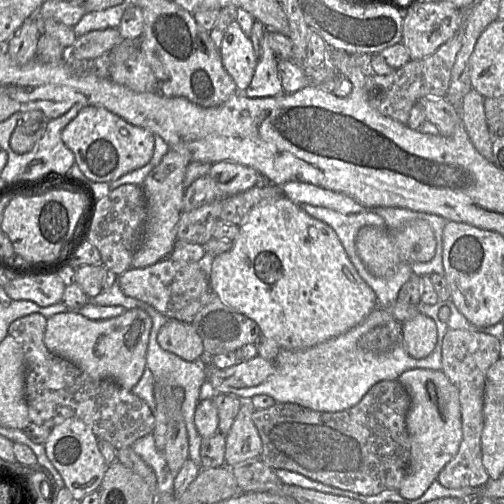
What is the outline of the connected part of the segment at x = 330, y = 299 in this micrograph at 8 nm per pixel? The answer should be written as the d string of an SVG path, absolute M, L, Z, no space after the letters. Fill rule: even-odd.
M286 196L279 199L264 200L251 209L246 220L239 226L239 234L233 240L232 248L210 259L210 286L212 292L218 295L223 303L255 321L262 335L274 340L280 349L290 351L314 347L338 337L360 324L373 310L379 307L377 295L359 275L333 228L310 216L302 205L294 203Z

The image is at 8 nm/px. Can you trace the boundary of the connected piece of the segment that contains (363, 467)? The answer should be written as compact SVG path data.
M382 380L375 384L355 406L338 412L321 412L310 408L295 404L295 403L275 403L273 406L266 409L256 409L253 412L252 419L258 430L262 441L261 460L270 468L286 469L295 473L300 473L307 478L323 484L340 488L342 490L352 491L365 496L377 495L386 490L398 491L401 481L407 473L410 459L410 440L406 428L406 415L411 406L411 398L403 385L396 380Z

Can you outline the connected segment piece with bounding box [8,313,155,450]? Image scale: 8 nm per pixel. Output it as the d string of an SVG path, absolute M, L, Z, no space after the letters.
M31 313L14 320L8 327L8 335L21 345L24 354L25 398L31 423L52 429L66 419L77 418L92 429L98 440L110 443L116 450L132 447L140 438L153 434L155 416L145 401L114 381L96 380L90 377L71 361L52 354L46 348L44 344L46 322L47 318L42 314Z

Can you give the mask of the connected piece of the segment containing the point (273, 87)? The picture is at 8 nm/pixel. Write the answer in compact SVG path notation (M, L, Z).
M267 29L254 75L245 90L245 95L250 98L273 97L284 93L277 67L278 60L269 46L268 33Z

